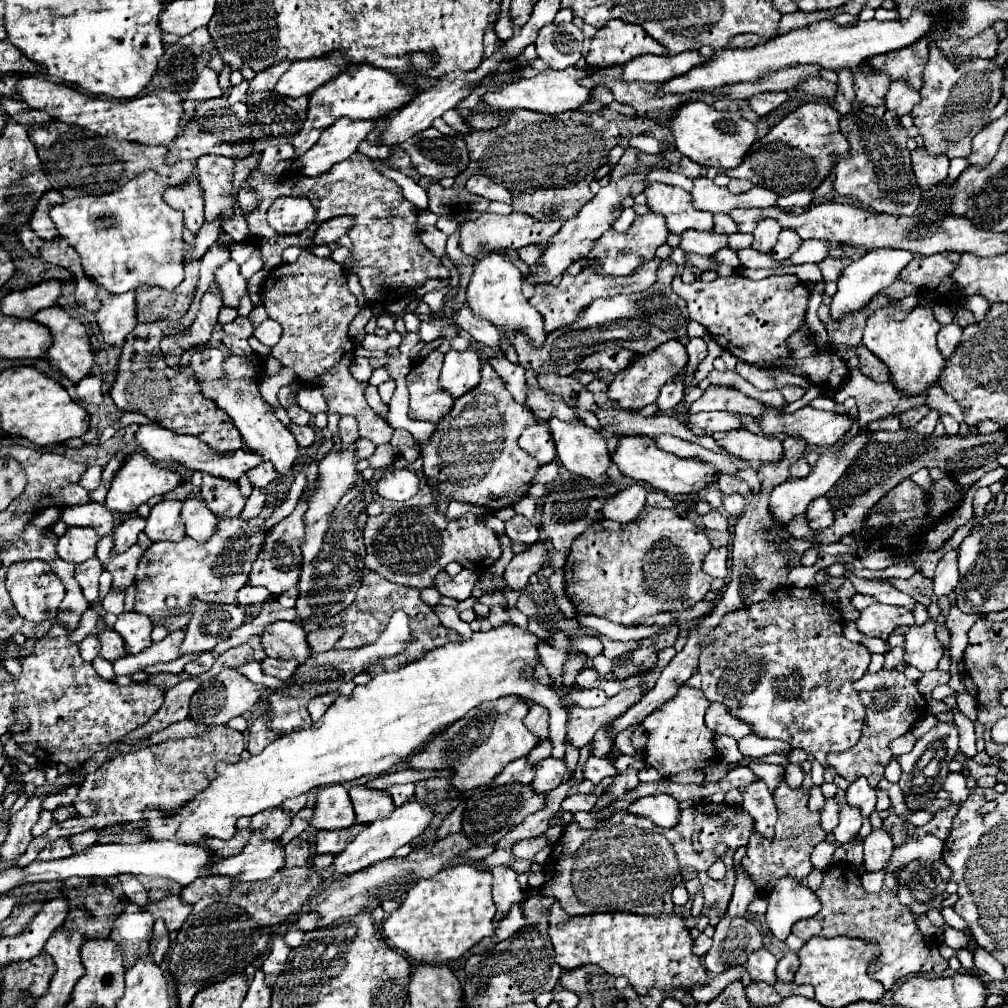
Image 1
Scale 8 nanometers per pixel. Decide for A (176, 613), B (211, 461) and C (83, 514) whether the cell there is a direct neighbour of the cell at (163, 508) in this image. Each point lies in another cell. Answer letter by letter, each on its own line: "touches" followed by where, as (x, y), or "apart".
A: touches (170, 540)
B: apart
C: apart

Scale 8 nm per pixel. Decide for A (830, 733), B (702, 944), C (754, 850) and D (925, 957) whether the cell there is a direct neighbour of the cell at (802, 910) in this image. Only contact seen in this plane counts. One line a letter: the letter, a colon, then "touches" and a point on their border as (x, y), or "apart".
A: apart
B: apart
C: touches (782, 878)
D: touches (811, 916)

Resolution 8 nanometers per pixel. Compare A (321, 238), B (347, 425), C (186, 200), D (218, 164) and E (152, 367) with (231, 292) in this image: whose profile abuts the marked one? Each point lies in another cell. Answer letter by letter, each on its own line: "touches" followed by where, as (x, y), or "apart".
A: apart
B: apart
C: apart
D: apart
E: touches (216, 269)

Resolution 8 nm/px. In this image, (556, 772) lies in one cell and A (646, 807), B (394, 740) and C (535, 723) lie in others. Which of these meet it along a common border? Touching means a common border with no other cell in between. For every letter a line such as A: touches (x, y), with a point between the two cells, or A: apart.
A: apart
B: touches (556, 758)
C: apart

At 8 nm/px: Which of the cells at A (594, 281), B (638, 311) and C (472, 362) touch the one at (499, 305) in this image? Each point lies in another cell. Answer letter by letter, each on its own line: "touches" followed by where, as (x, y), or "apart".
A: touches (540, 314)
B: touches (529, 340)
C: apart

